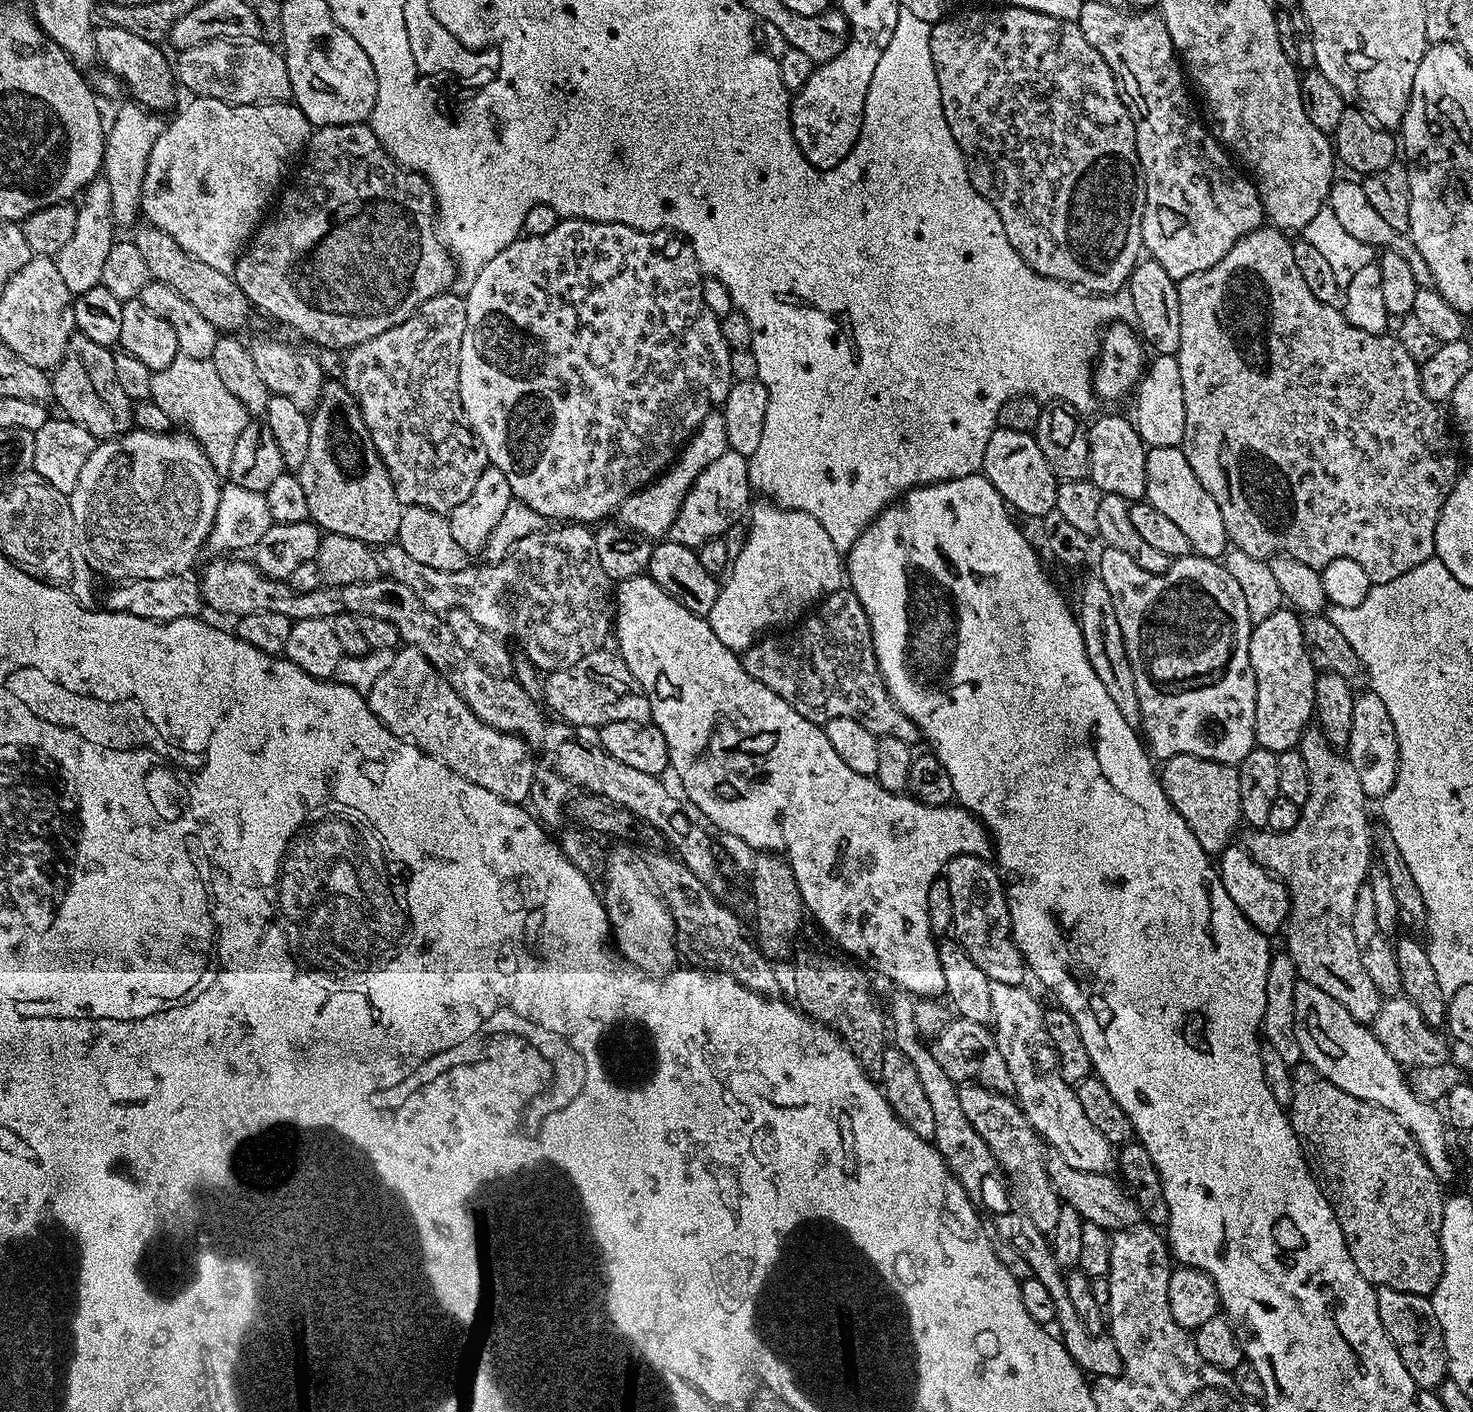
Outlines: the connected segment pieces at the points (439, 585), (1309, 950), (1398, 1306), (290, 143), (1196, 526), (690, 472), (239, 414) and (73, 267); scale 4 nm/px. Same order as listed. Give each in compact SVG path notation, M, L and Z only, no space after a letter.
M564 522L559 526L545 527L543 532L526 534L522 542L512 547L505 560L484 562L481 568L469 566L457 572L434 570L434 566L422 566L422 562L410 558L399 542L383 545L378 559L381 569L391 579L402 582L402 586L410 586L410 590L430 606L430 610L441 614L455 608L466 610L470 618L474 618L474 622L487 632L501 638L513 636L517 646L528 655L529 662L536 668L544 668L545 673L574 666L574 662L582 662L586 654L603 649L604 639L607 636L609 639L614 624L614 608L610 603L614 584L608 579L606 570L602 570L602 562L598 562L595 531L583 524Z
M1316 726L1309 727L1304 735L1300 737L1298 751L1302 754L1303 761L1306 762L1306 774L1310 774L1310 794L1306 798L1306 802L1300 805L1300 817L1298 822L1291 830L1285 832L1269 832L1267 830L1248 830L1245 831L1242 846L1254 858L1254 862L1258 862L1266 871L1272 873L1277 880L1284 883L1284 889L1288 891L1288 918L1282 929L1282 937L1284 936L1284 944L1286 947L1286 955L1294 962L1297 977L1303 983L1310 986L1318 986L1318 990L1322 990L1322 994L1330 994L1330 998L1334 998L1334 1002L1338 1002L1338 1006L1342 1006L1349 1014L1360 1024L1371 1025L1373 1018L1380 1012L1382 997L1378 986L1374 986L1374 982L1370 982L1370 974L1366 974L1366 969L1362 966L1362 958L1358 954L1358 942L1354 942L1354 926L1352 925L1352 915L1354 914L1354 902L1358 898L1358 890L1368 879L1368 870L1374 860L1374 840L1368 836L1368 808L1366 797L1362 790L1362 782L1358 778L1354 766L1348 761L1347 755L1341 754L1330 742L1323 737L1320 729Z
M1376 1288L1376 1305L1382 1330L1386 1330L1386 1338L1390 1338L1394 1350L1398 1350L1406 1374L1410 1374L1420 1388L1438 1389L1448 1376L1448 1355L1444 1349L1442 1326L1438 1326L1438 1318L1434 1318L1431 1299L1393 1288Z
M197 96L189 99L189 101L189 104L172 121L167 121L163 132L154 142L149 156L149 164L146 166L145 181L142 182L140 212L147 223L154 225L154 227L166 234L170 234L170 238L174 238L174 242L178 242L178 246L182 246L182 250L186 250L186 254L198 258L198 262L206 262L206 266L214 266L214 270L232 274L235 273L236 261L240 259L241 252L244 251L248 241L252 239L258 225L265 219L266 213L269 211L270 205L281 187L280 179L283 178L284 171L287 170L288 163L292 160L292 155L295 152L296 155L303 153L308 143L310 125L308 119L304 117L302 110L295 102L227 104L205 96Z
M1183 447L1148 448L1147 453L1144 491L1147 503L1152 504L1154 510L1166 514L1166 518L1170 518L1182 530L1182 534L1186 534L1195 555L1223 557L1230 541L1222 522L1222 514L1218 511L1218 502L1206 494L1202 482L1198 482L1198 474L1190 470L1190 462L1186 462Z
M714 410L700 423L700 429L680 449L671 469L649 484L647 488L643 488L641 492L635 492L633 496L626 498L620 505L618 516L624 527L631 528L633 532L641 532L649 538L660 538L668 534L683 504L683 499L686 498L698 474L701 474L710 462L717 461L728 449L723 411Z
M178 355L166 370L152 373L152 395L150 400L164 410L177 425L185 424L187 435L200 443L212 471L217 477L227 477L230 461L234 458L234 445L242 430L250 422L250 413L226 390L214 362L202 358L186 358Z
M97 178L84 189L82 201L78 207L78 223L74 229L74 238L55 257L58 271L66 282L67 289L79 294L99 285L102 278L102 266L106 262L106 254L110 254L110 246L114 243L110 186L103 178Z

